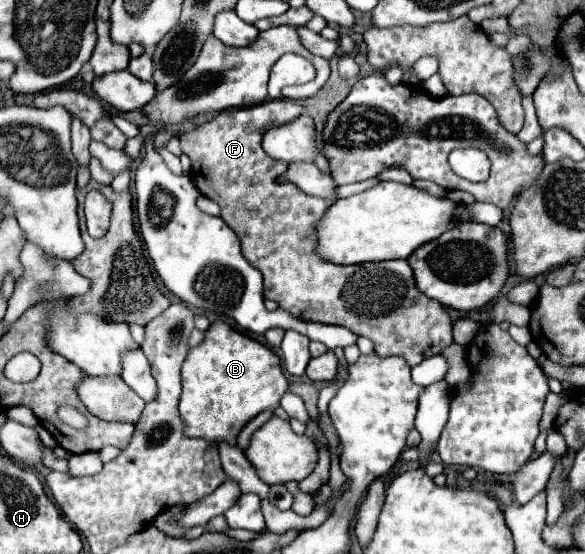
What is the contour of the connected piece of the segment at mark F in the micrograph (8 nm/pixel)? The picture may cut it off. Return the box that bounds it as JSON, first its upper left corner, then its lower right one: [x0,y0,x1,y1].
[180,99,454,367]

